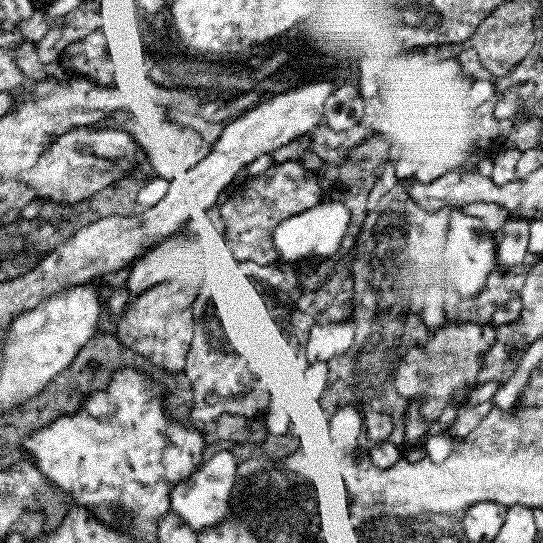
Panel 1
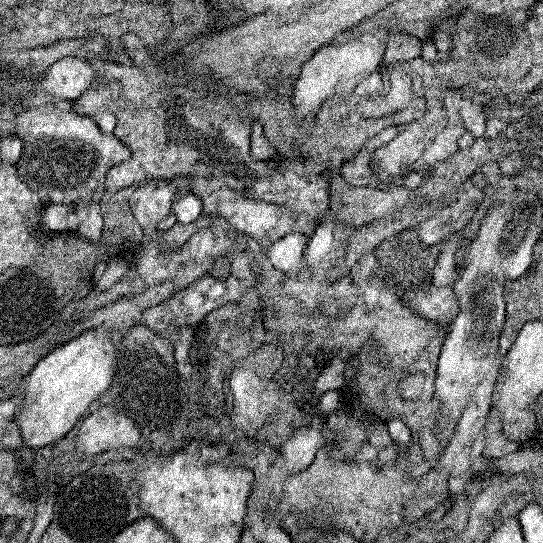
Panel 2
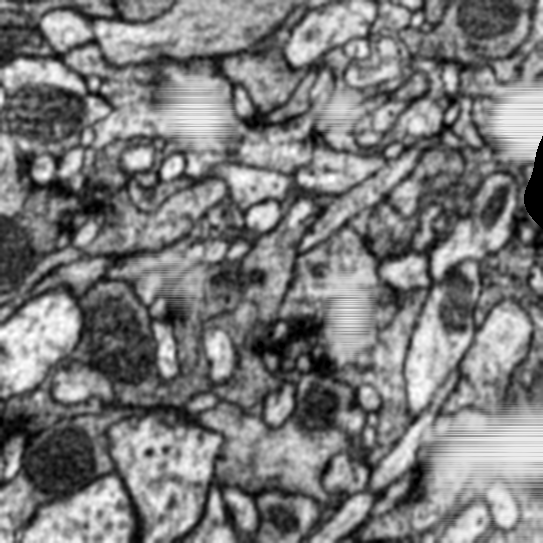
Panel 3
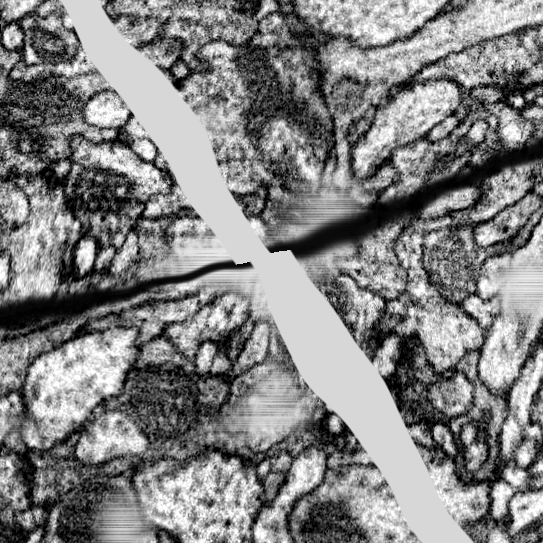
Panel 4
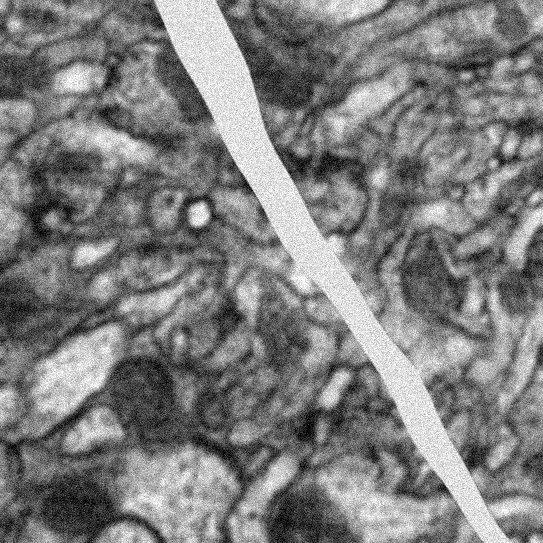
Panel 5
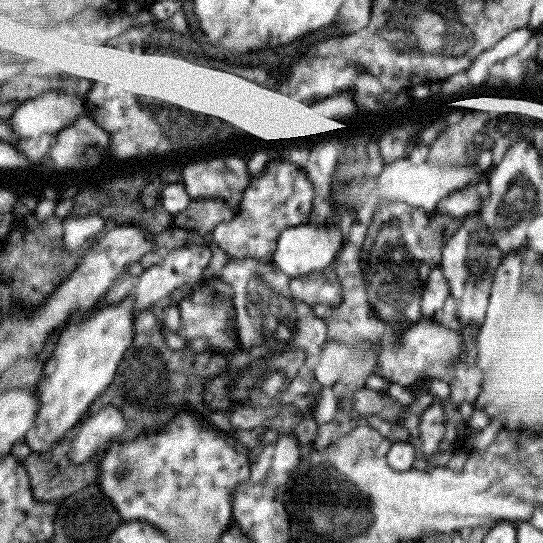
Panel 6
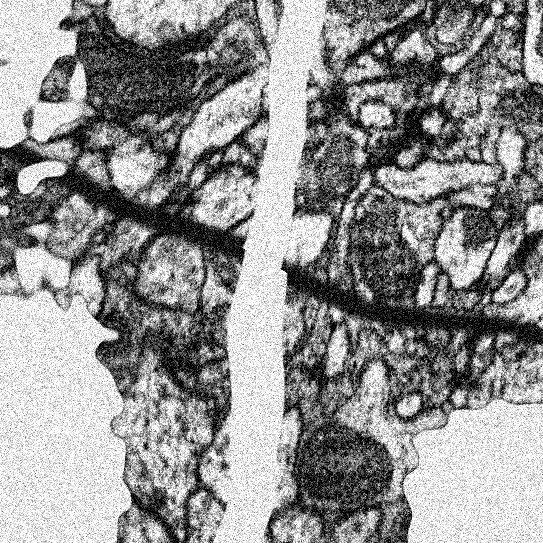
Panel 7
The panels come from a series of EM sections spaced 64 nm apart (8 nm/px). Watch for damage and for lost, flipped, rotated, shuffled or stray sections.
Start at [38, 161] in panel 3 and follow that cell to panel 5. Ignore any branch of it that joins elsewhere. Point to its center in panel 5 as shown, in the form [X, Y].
[49, 219]

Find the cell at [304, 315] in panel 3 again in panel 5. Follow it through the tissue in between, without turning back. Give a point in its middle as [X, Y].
[430, 351]

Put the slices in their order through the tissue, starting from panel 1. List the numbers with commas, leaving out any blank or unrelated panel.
1, 7, 6, 5, 4, 2, 3

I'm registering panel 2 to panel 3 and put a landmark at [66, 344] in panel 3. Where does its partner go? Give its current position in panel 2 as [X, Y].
[93, 390]

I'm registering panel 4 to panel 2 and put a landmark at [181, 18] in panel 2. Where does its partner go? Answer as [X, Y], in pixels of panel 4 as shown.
[270, 29]

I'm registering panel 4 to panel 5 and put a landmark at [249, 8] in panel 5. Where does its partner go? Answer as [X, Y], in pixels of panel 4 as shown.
[272, 34]

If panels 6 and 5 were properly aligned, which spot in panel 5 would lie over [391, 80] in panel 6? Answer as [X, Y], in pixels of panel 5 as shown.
[436, 63]

